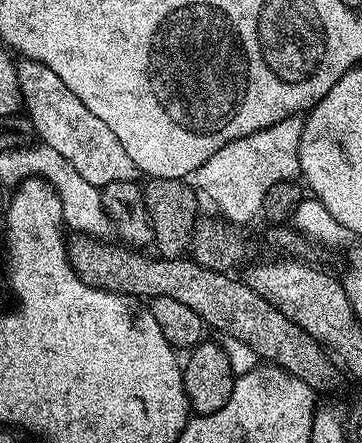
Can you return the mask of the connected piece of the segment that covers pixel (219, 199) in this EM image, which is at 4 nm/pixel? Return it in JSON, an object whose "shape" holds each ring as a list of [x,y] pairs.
{"shape":[[[302,115],[290,116],[265,130],[257,130],[245,138],[237,138],[221,146],[217,154],[210,156],[194,172],[194,187],[204,197],[207,195],[230,223],[236,226],[250,225],[250,220],[262,213],[265,190],[276,182],[294,180],[300,175],[299,147],[303,121]]]}

